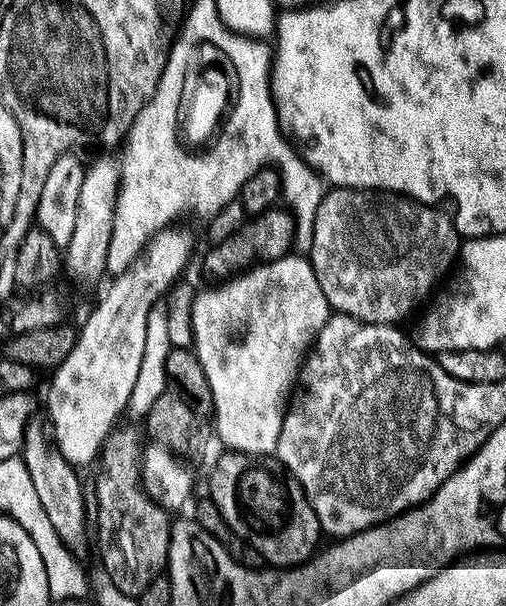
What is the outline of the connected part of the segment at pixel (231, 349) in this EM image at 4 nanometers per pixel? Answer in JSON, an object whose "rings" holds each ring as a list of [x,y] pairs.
{"rings":[[[288,255],[276,261],[265,261],[230,278],[215,283],[212,289],[199,293],[191,305],[193,348],[205,367],[205,379],[213,391],[213,429],[228,450],[237,453],[274,454],[281,435],[285,406],[294,390],[305,354],[315,343],[333,310],[317,283],[310,260],[303,255]]]}

